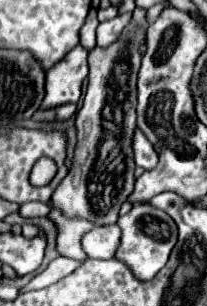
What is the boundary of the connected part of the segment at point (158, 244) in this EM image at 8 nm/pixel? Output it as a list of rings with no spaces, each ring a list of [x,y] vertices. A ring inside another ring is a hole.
[[[134,202],[132,210],[126,216],[120,216],[118,226],[122,230],[122,242],[116,252],[116,258],[126,262],[138,280],[152,280],[152,276],[156,276],[168,262],[168,256],[176,244],[178,228],[174,220],[166,212],[150,204]]]

